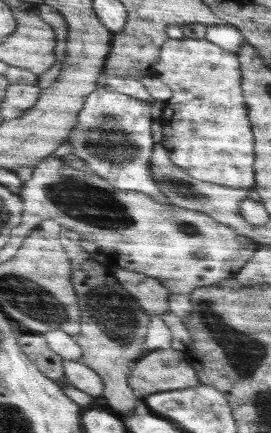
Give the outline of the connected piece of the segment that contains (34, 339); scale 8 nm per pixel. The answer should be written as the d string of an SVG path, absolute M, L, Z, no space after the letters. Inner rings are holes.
M25 331L19 335L17 344L21 347L23 354L28 356L47 378L57 381L64 376L62 365L64 358L48 347L43 333L27 334Z

